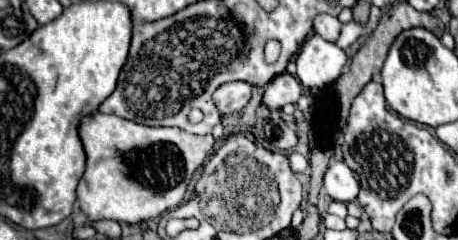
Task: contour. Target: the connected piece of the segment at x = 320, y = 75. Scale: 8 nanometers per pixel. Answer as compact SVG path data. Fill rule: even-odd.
M313 34L303 42L295 62L297 78L303 86L323 88L341 76L343 66L347 64L347 56L333 42L327 42Z

